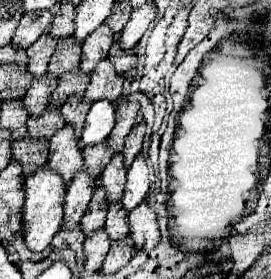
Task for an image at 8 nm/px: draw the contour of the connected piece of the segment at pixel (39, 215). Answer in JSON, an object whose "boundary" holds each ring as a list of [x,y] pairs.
{"boundary":[[[47,167],[35,171],[27,181],[25,181],[25,201],[23,201],[23,209],[21,209],[21,233],[23,239],[27,241],[27,247],[33,253],[41,253],[45,251],[45,247],[51,243],[53,235],[59,231],[61,227],[61,217],[63,217],[63,195],[65,195],[67,187],[63,185],[61,177],[57,177],[57,173],[49,171]]]}

